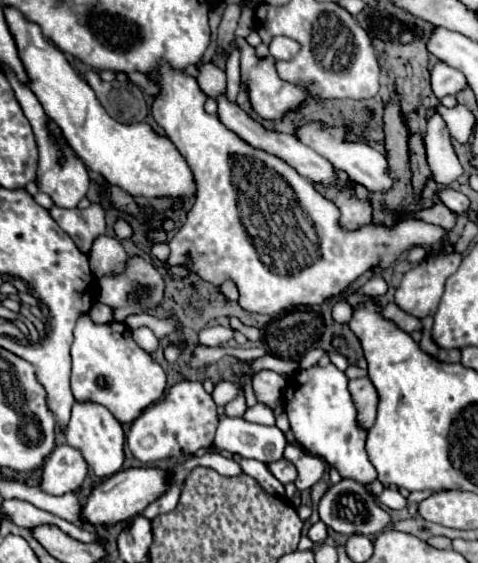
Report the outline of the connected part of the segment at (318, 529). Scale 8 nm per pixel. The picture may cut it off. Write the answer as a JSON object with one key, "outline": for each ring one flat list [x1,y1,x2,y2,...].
{"outline":[[322,521,314,523,310,529,308,529,308,537,314,541,314,543,322,543,326,539,326,525]]}

